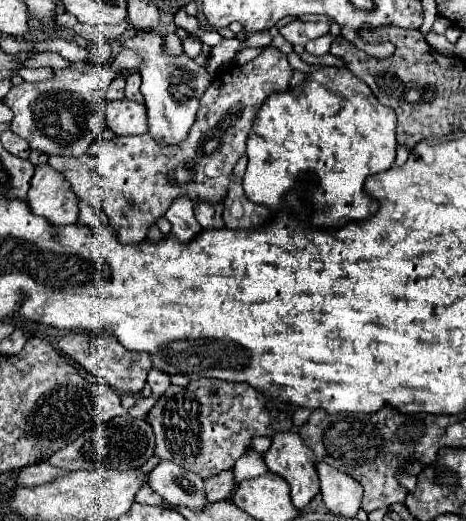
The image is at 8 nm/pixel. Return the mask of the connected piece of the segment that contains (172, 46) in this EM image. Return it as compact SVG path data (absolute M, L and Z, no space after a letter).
M168 33L168 35L164 37L164 51L166 51L168 55L182 55L182 53L184 53L184 47L182 47L182 41L178 39L178 35Z

